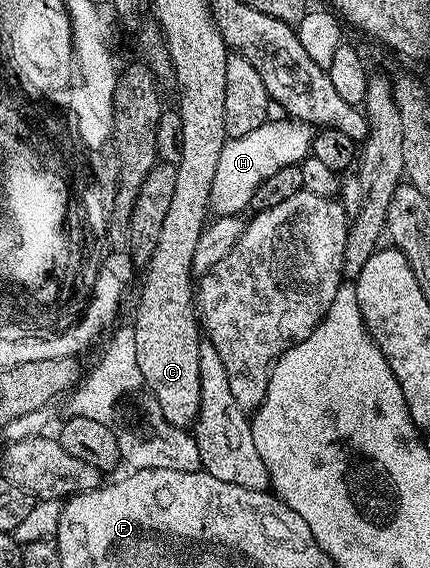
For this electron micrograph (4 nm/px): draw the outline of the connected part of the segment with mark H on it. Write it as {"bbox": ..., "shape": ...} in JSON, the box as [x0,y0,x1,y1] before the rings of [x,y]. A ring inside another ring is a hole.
{"bbox":[210,120,312,215],"shape":[[[294,120],[268,121],[261,128],[253,128],[246,136],[228,138],[225,148],[221,148],[221,161],[217,163],[217,173],[213,176],[213,192],[210,209],[216,215],[242,215],[243,209],[251,206],[257,188],[273,172],[283,166],[297,166],[311,153],[312,127],[306,122]]]}

